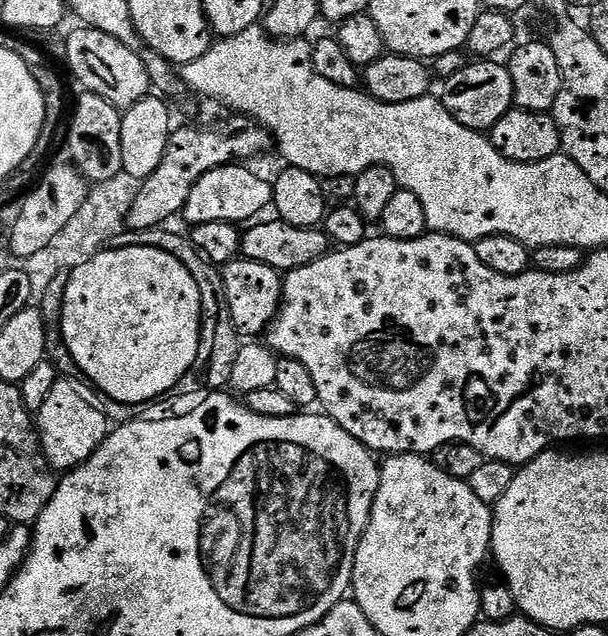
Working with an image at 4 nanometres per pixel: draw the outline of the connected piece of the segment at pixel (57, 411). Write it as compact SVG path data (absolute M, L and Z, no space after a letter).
M58 377L55 388L44 402L43 408L36 411L35 425L41 439L41 451L50 466L57 472L68 472L77 466L82 466L103 444L103 440L109 435L111 421L93 402L85 399L83 391L77 387L76 381Z

